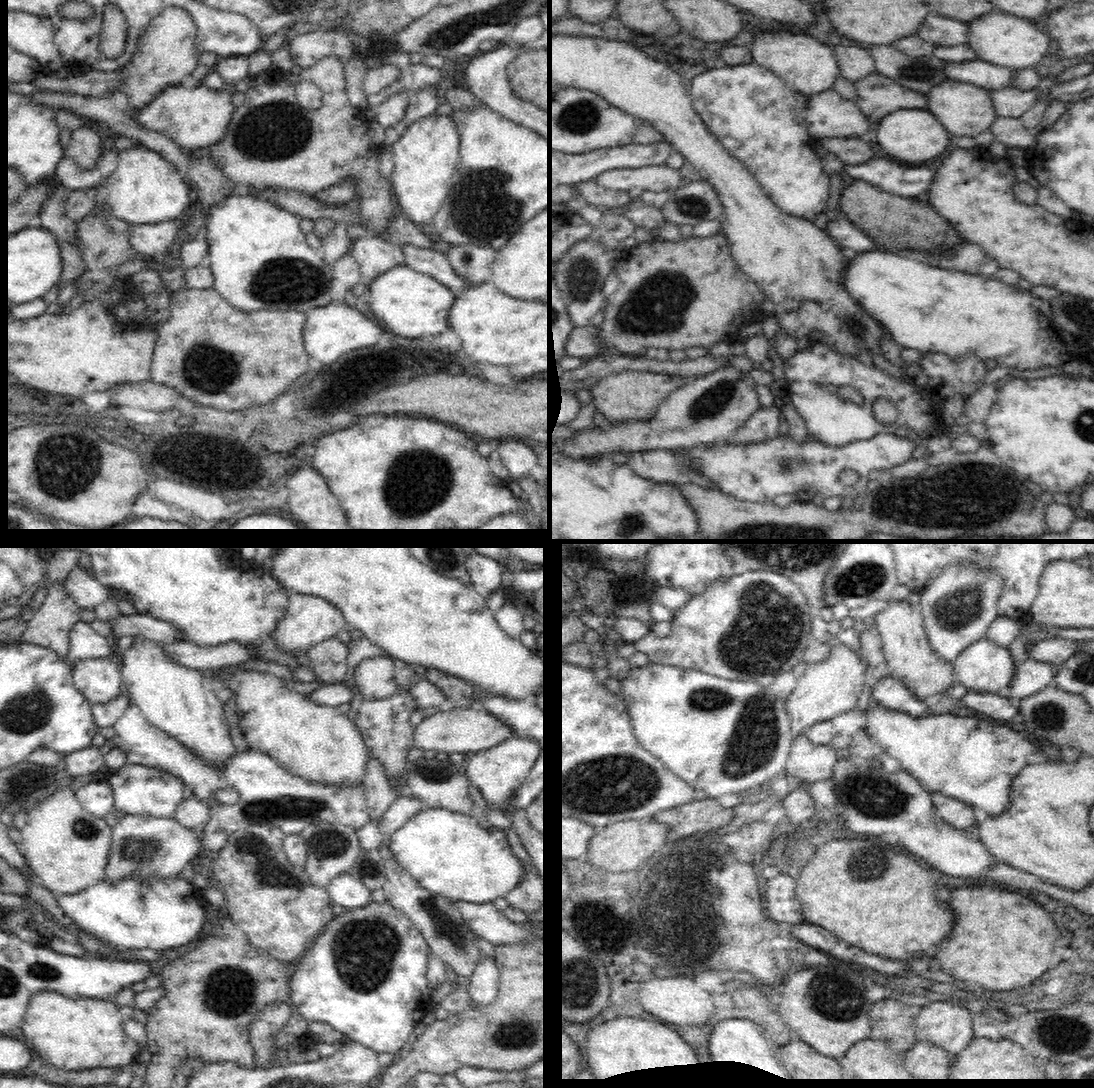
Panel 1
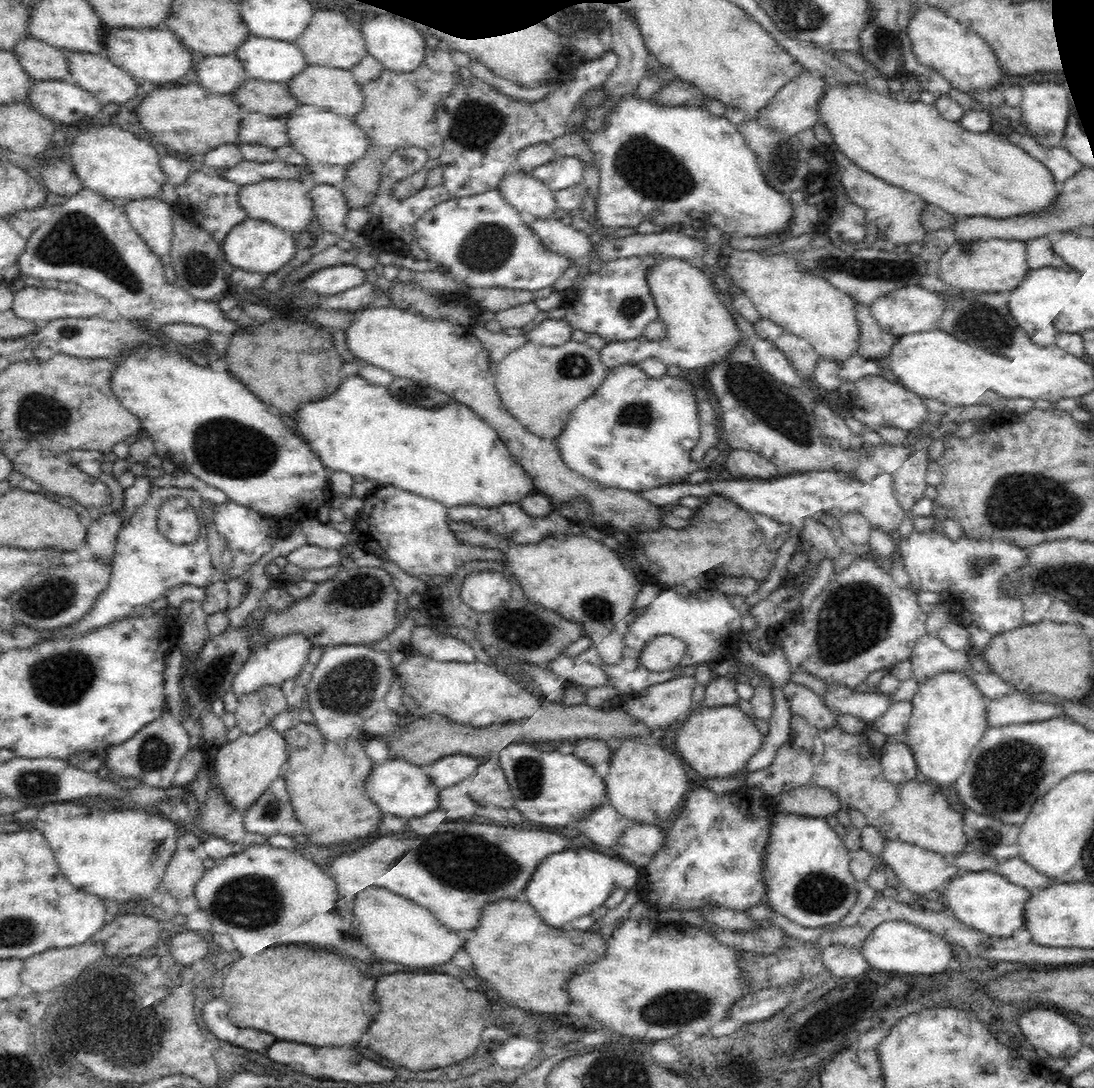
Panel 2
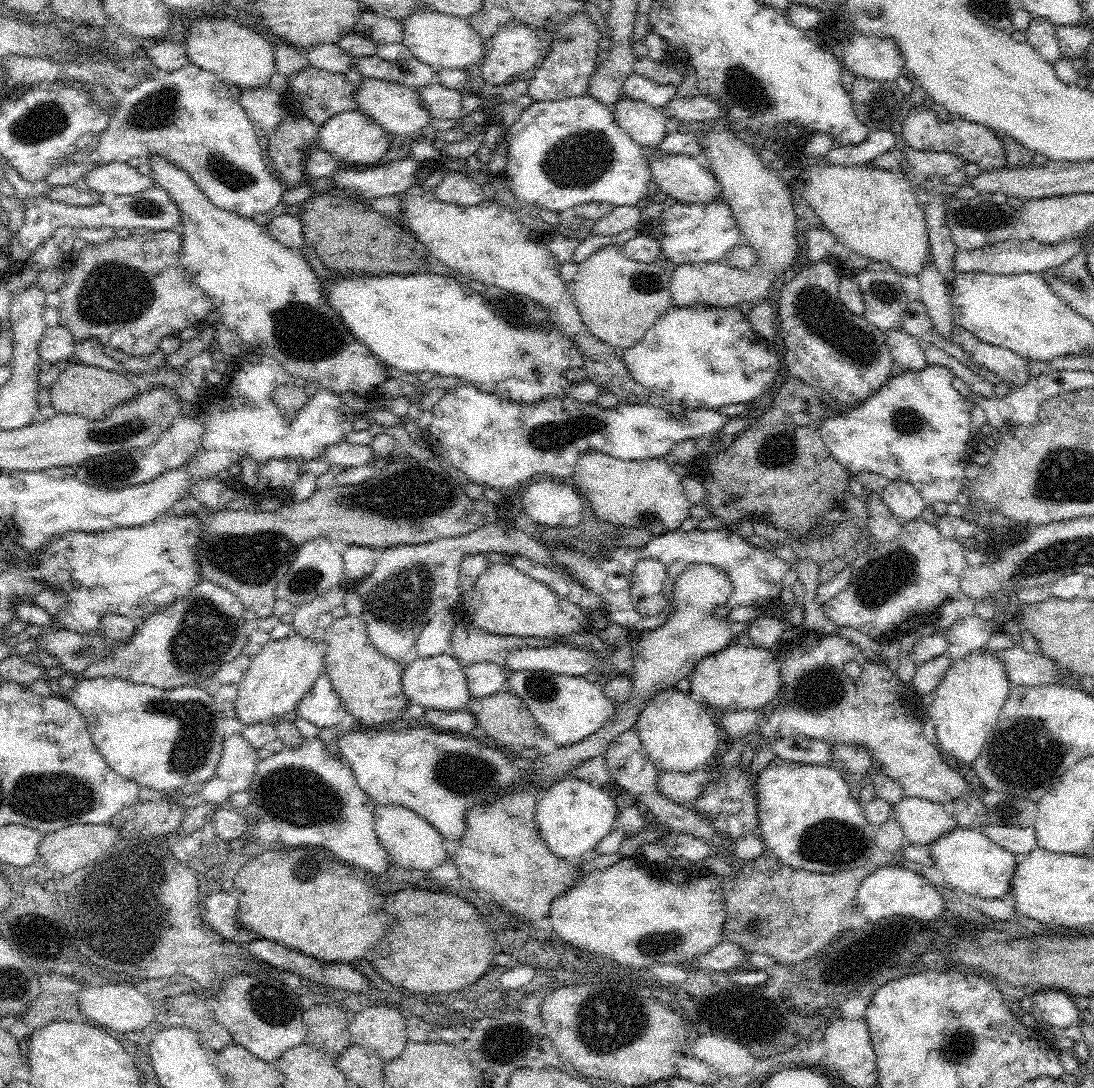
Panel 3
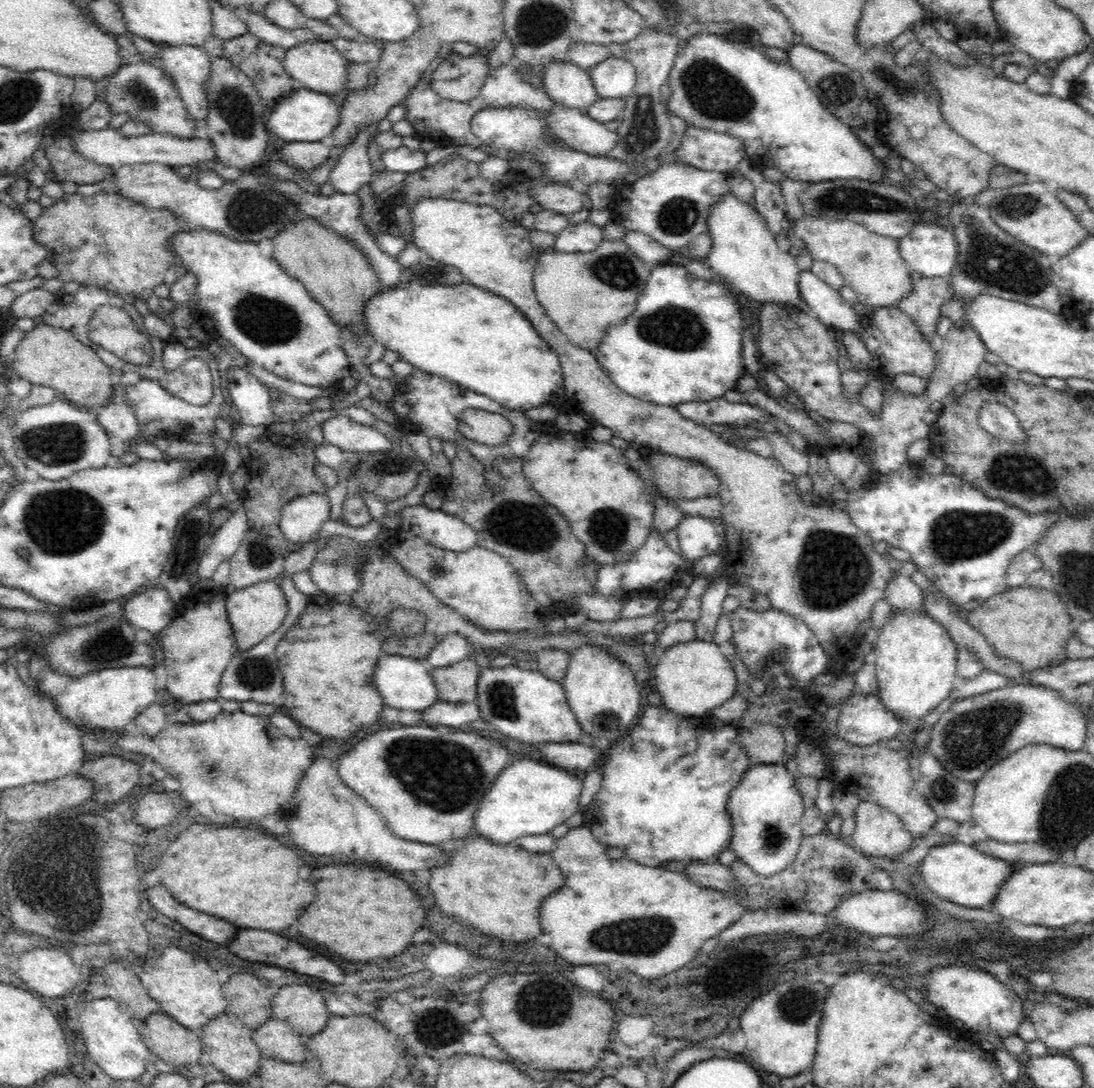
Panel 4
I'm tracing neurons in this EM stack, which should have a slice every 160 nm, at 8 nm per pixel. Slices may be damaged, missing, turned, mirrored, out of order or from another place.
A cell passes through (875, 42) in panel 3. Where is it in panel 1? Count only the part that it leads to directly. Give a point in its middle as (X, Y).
(310, 620)

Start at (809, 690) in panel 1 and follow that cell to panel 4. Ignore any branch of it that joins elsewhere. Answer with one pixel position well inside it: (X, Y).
(255, 614)

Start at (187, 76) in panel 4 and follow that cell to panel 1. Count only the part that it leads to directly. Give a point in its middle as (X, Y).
(829, 115)

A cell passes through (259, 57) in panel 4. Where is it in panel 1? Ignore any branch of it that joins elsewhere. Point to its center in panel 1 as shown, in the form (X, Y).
(877, 96)

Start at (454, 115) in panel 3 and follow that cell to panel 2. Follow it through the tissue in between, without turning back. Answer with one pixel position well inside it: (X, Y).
(330, 205)

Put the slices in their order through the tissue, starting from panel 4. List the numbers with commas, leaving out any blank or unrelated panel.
4, 2, 3, 1

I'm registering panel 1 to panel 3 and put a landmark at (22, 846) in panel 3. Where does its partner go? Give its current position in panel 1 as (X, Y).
(583, 837)

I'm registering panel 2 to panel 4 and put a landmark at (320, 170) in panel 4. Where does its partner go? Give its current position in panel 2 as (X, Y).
(275, 297)

